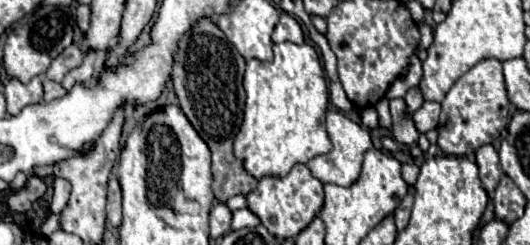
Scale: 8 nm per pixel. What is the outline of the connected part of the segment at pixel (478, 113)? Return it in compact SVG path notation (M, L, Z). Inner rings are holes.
M484 59L462 75L442 101L442 113L438 123L438 147L446 155L470 157L486 143L492 143L502 135L510 121L510 101L504 87L502 63L496 59Z

